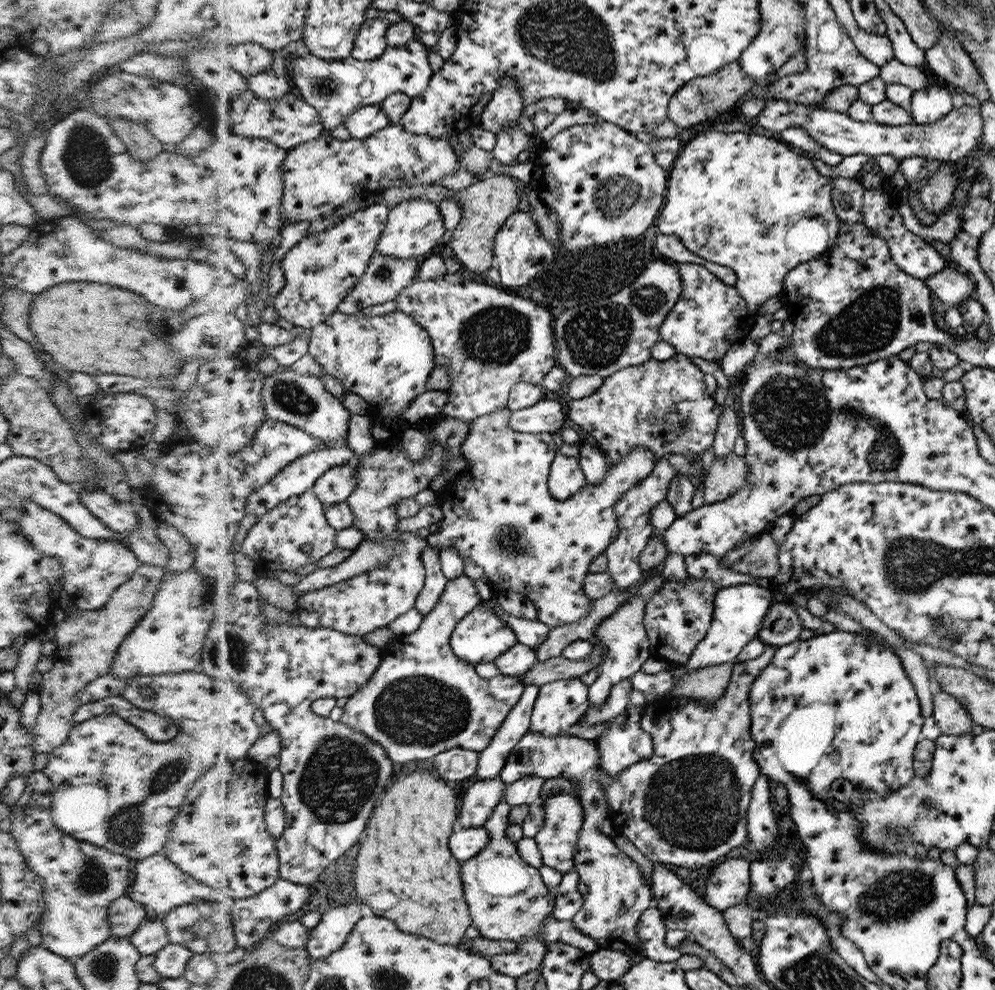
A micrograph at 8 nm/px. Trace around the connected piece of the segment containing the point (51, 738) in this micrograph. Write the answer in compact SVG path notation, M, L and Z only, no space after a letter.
M141 563L134 575L114 591L101 609L79 609L56 625L55 651L59 659L54 662L52 669L43 674L43 681L38 689L41 708L31 730L35 753L51 753L68 738L71 727L76 725L73 722L78 708L76 694L80 694L93 680L111 672L118 647L150 610L162 577L163 568Z

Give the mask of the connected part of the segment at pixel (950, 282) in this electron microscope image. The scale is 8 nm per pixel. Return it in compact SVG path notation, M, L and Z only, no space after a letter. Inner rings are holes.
M945 268L925 281L934 294L952 308L958 308L963 302L971 300L970 295L977 288L975 278L959 268Z

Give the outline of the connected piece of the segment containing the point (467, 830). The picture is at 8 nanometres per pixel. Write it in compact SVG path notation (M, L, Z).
M460 826L458 832L454 834L452 842L450 842L454 846L454 856L463 863L482 852L488 843L490 843L488 830L476 826Z

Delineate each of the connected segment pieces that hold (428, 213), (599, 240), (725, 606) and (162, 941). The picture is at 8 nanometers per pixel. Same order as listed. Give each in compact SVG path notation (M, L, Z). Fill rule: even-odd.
M424 199L402 201L397 207L392 208L388 226L379 242L379 252L384 256L394 258L420 258L431 256L442 242L446 234L446 219L442 215L440 203Z
M599 120L596 124L564 128L558 132L556 136L550 138L548 142L537 144L536 148L537 156L533 160L533 171L530 180L531 189L540 195L540 198L546 206L549 206L554 210L556 220L558 220L558 226L560 226L559 233L562 251L573 251L592 245L602 245L610 243L611 241L618 241L626 238L642 238L644 234L650 234L650 232L653 232L655 224L658 223L658 218L660 218L661 209L665 206L665 197L667 196L667 192L669 192L671 169L665 169L659 165L657 160L654 158L656 153L652 148L650 148L650 146L648 146L648 144L640 142L634 134L626 132L624 129L620 129L616 124Z
M744 584L720 589L714 597L714 612L710 629L706 637L696 645L682 669L704 668L705 666L736 662L742 648L748 642L757 639L760 626L765 614L768 614L768 609L772 606L773 600L775 600L774 589L766 590L759 585Z
M162 919L142 921L129 936L131 943L141 955L155 955L169 943L167 928Z

